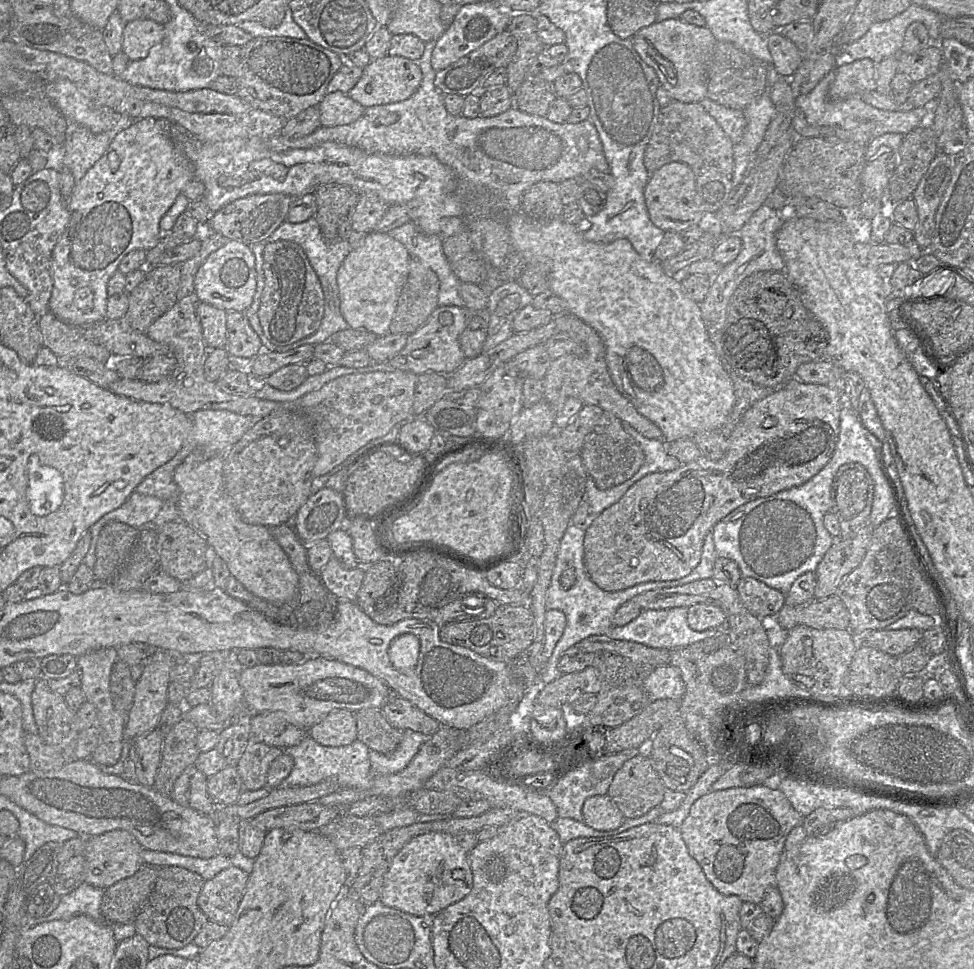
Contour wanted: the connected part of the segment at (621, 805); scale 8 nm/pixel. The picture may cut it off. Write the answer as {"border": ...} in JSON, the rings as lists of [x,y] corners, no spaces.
{"border":[[[637,754],[616,772],[607,795],[626,819],[633,819],[658,807],[665,790],[650,757]]]}

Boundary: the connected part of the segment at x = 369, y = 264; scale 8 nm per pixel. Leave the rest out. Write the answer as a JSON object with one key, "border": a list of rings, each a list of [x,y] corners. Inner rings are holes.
{"border":[[[367,233],[359,247],[352,249],[337,272],[340,312],[349,327],[366,330],[377,337],[389,333],[398,299],[405,285],[410,254],[406,247],[387,233]]]}

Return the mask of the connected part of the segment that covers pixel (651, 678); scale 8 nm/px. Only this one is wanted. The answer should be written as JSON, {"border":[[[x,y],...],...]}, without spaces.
{"border":[[[659,666],[649,670],[641,687],[650,701],[661,699],[679,700],[685,693],[685,684],[680,670],[674,666]]]}

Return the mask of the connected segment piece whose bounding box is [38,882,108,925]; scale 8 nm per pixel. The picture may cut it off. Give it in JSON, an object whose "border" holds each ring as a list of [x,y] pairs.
{"border":[[[83,882],[74,891],[62,896],[57,908],[44,919],[39,920],[38,924],[85,915],[100,925],[107,925],[101,914],[103,894],[104,889]]]}

